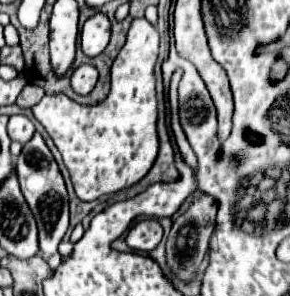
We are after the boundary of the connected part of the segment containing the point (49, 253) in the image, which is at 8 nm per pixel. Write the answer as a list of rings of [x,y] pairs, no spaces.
[[[36,132],[34,138],[24,144],[18,160],[16,160],[16,174],[20,180],[20,188],[22,194],[38,222],[38,230],[40,230],[40,252],[42,258],[46,260],[52,271],[58,268],[60,264],[60,254],[58,254],[58,244],[62,242],[66,230],[68,230],[68,192],[64,186],[64,178],[58,170],[58,164],[52,156],[52,152],[48,150],[44,138]]]

